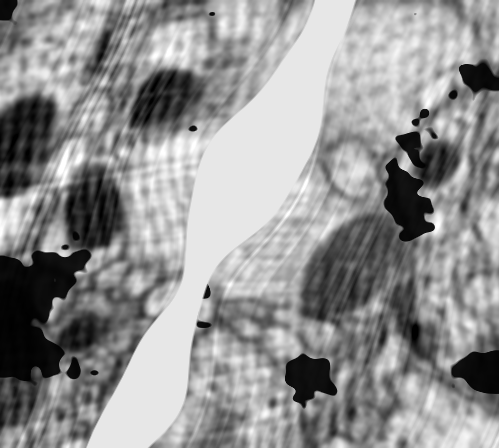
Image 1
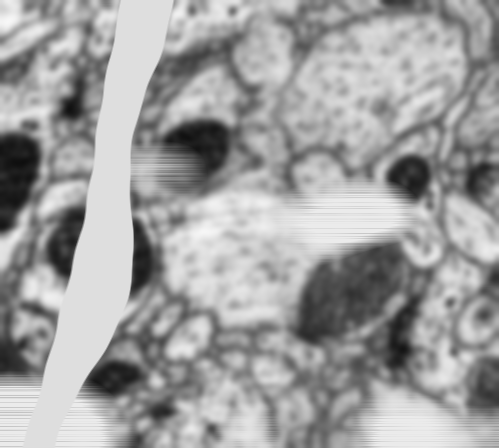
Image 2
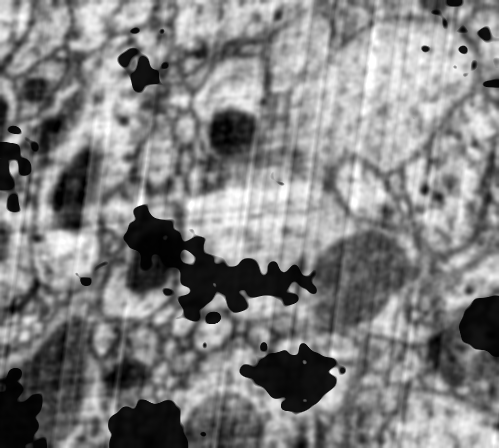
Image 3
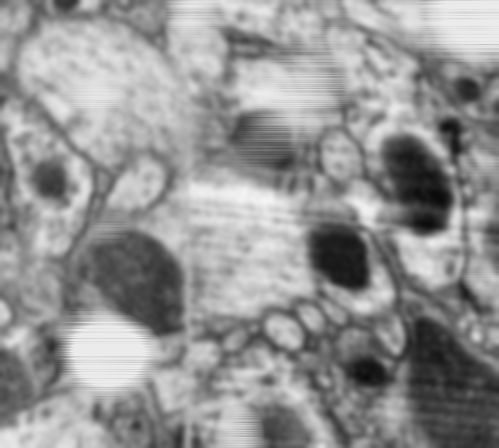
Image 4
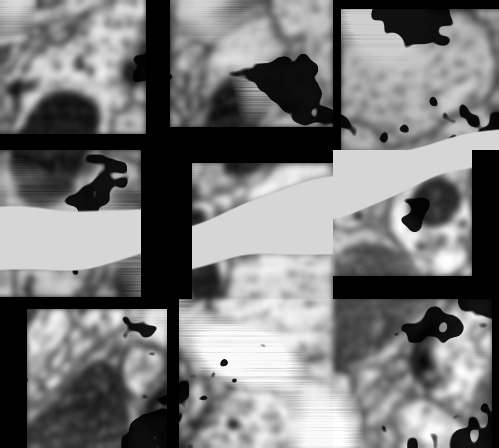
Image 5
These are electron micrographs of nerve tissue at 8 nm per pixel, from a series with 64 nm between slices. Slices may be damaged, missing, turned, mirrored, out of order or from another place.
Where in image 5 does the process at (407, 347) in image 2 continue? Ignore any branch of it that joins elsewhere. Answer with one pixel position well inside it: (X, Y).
(445, 355)

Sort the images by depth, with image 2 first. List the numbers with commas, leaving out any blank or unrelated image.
2, 5, 1, 4, 3

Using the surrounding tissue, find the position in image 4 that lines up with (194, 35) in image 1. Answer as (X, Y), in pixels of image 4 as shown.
(240, 74)

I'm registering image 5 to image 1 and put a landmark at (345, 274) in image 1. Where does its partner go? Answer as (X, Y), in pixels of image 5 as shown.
(358, 322)

